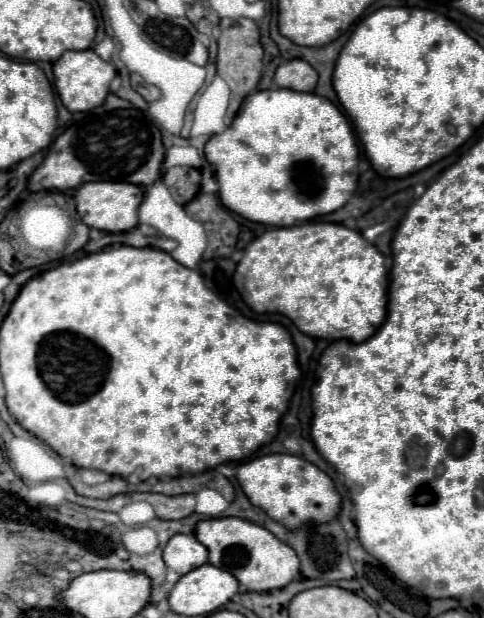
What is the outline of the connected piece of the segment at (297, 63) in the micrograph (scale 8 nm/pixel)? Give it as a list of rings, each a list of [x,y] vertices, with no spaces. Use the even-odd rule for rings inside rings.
[[[289,60],[277,68],[275,84],[295,92],[313,92],[317,84],[317,72],[305,60]]]

